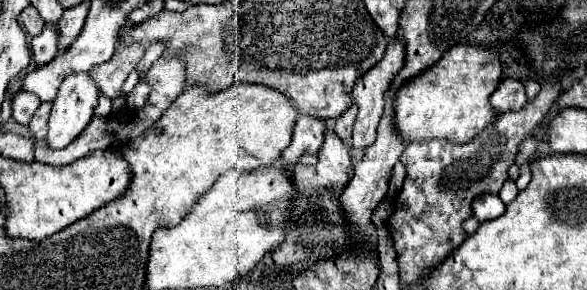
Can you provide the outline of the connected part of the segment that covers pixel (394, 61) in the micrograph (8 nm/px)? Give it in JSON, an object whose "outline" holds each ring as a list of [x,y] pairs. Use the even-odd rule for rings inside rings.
{"outline":[[[394,42],[392,46],[386,48],[384,58],[374,68],[370,68],[364,76],[360,76],[360,80],[356,80],[356,86],[352,90],[352,100],[358,106],[358,116],[352,130],[352,148],[356,152],[368,148],[376,140],[376,128],[384,108],[384,92],[390,88],[390,82],[396,76],[396,72],[402,68],[402,64],[404,64],[404,46],[400,42]]]}

